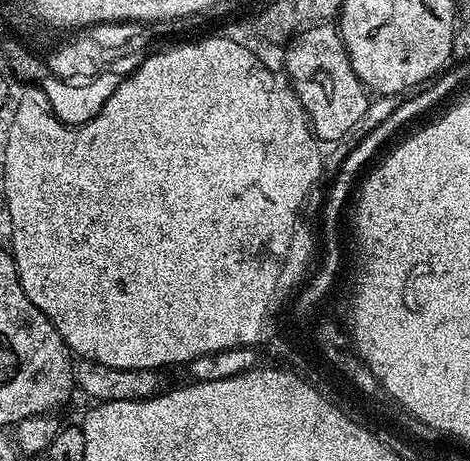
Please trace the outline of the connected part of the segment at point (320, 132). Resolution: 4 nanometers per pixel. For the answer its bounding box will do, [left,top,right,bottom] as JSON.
[285,22,369,139]

